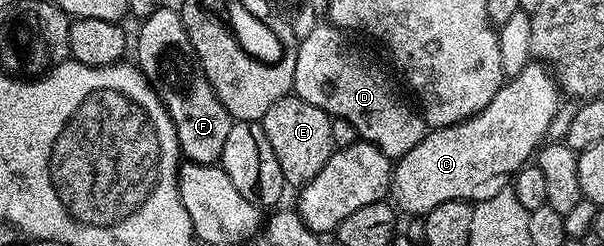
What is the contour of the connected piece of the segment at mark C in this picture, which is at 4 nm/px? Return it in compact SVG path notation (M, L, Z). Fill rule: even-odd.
M529 62L522 72L508 77L502 84L499 94L479 110L471 118L446 128L434 128L426 131L424 138L393 164L393 177L389 183L389 196L398 213L410 212L417 218L435 210L435 206L443 206L443 202L467 200L476 202L486 200L499 190L510 187L511 181L520 168L530 163L531 157L540 149L553 119L557 116L557 107L563 101L556 79L546 65L540 62Z

